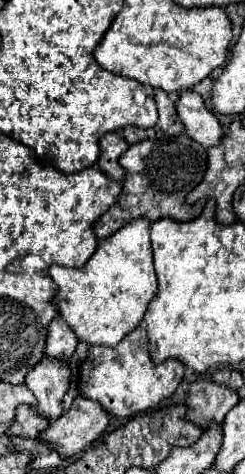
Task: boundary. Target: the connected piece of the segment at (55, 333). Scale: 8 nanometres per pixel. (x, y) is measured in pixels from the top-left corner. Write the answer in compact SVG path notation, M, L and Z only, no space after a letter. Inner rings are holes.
M56 316L48 326L44 354L52 356L52 358L68 360L72 356L72 352L76 350L76 344L78 344L78 338L70 330L70 326L66 326L66 322L60 316Z

